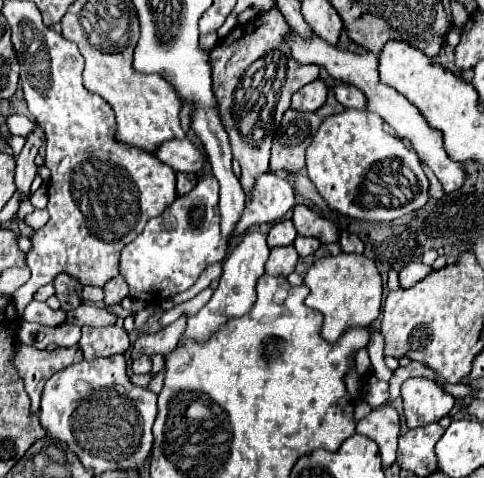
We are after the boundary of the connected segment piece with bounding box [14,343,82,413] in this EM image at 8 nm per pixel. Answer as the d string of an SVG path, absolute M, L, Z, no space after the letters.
M16 343L14 363L18 365L18 373L22 373L26 383L26 393L32 399L34 413L40 407L40 397L44 383L58 371L82 361L82 349L74 347L56 347L54 351L34 349L22 343Z

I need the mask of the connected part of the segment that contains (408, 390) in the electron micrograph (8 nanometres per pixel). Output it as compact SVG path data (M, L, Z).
M424 377L402 383L402 401L408 429L440 421L454 407L454 397Z

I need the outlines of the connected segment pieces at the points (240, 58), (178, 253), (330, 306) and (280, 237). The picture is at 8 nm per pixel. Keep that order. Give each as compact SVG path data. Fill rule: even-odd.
M274 9L274 13L262 13L262 17L238 25L210 53L212 89L220 105L222 123L230 135L232 155L242 167L240 183L246 191L252 189L258 175L268 171L272 139L282 115L290 107L292 95L316 81L320 71L316 65L298 65L290 57L290 49L282 45L282 33L286 33L286 19Z
M204 173L190 193L176 197L162 215L150 219L144 231L122 249L120 275L126 279L132 299L160 303L192 287L208 265L226 257L226 249L228 241L220 233L218 181L212 173Z
M340 253L340 255L320 257L308 269L304 283L310 289L310 295L306 297L306 305L324 315L320 335L330 343L338 341L338 337L352 325L368 327L380 313L382 279L374 261L368 259L366 255Z
M282 219L282 221L278 221L278 223L274 223L274 227L270 229L270 233L268 233L268 245L270 243L288 243L288 245L292 245L294 243L294 239L296 239L296 227L292 225L292 221L290 219Z

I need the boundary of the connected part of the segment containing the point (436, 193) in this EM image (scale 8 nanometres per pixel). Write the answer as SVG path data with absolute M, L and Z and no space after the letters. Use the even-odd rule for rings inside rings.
M424 165L424 173L426 173L426 177L429 179L429 195L430 197L444 197L444 191L442 189L441 184L439 183L438 179L436 178L436 175Z

